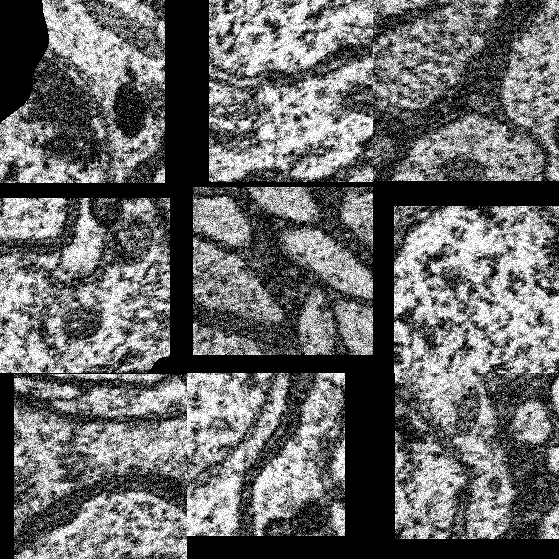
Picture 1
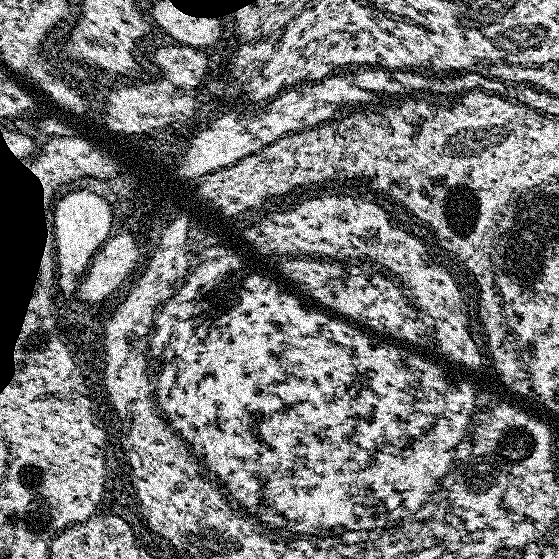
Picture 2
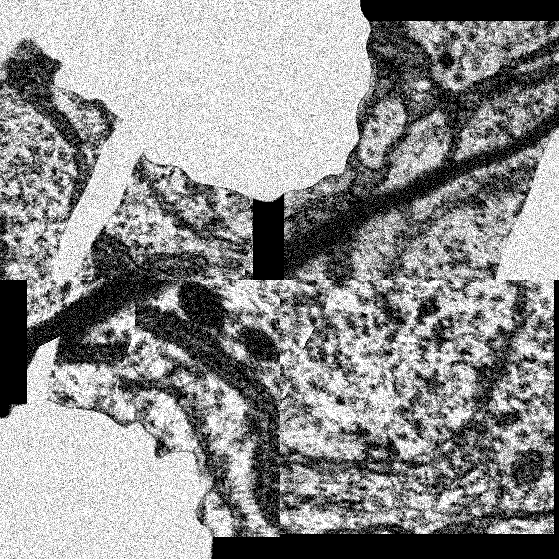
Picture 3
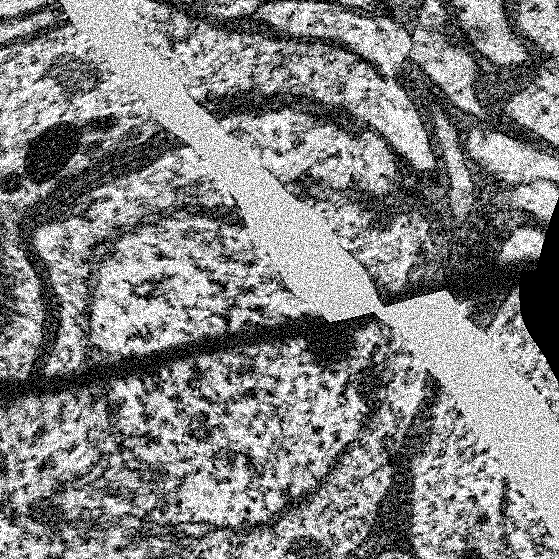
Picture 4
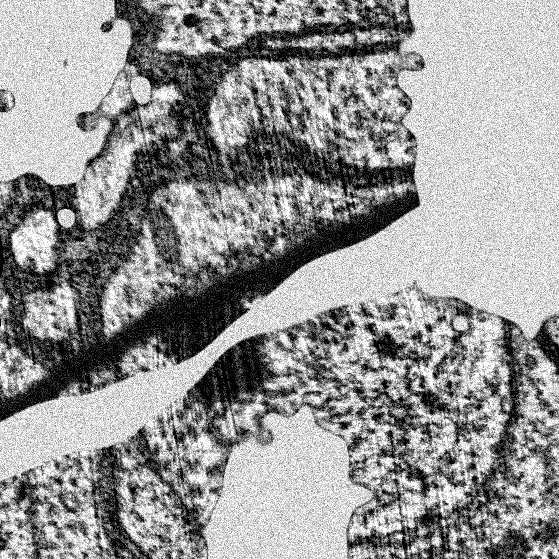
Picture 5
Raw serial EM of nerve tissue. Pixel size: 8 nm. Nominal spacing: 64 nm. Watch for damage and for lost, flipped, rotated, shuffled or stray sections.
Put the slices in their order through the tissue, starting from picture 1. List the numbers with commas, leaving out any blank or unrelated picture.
1, 2, 4, 3, 5

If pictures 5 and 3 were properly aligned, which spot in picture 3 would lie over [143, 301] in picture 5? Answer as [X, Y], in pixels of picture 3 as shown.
[382, 238]

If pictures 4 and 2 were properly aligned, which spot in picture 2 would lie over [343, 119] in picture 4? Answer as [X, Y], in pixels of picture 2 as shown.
[269, 198]

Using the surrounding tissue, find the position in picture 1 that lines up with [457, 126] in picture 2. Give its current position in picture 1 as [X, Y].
[146, 21]

